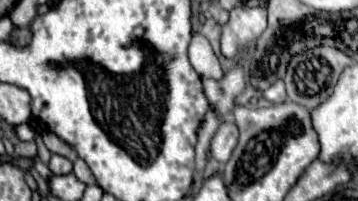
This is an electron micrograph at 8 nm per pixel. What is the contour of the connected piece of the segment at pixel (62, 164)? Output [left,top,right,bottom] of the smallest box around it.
[48,155,72,175]

